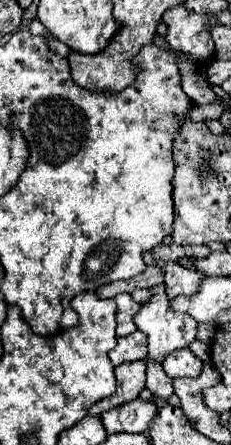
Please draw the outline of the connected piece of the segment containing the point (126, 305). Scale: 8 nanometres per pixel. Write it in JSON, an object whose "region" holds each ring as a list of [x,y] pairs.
{"region":[[[121,293],[115,297],[117,303],[117,335],[129,335],[137,327],[133,323],[133,317],[139,311],[139,303],[131,297],[131,293]]]}

